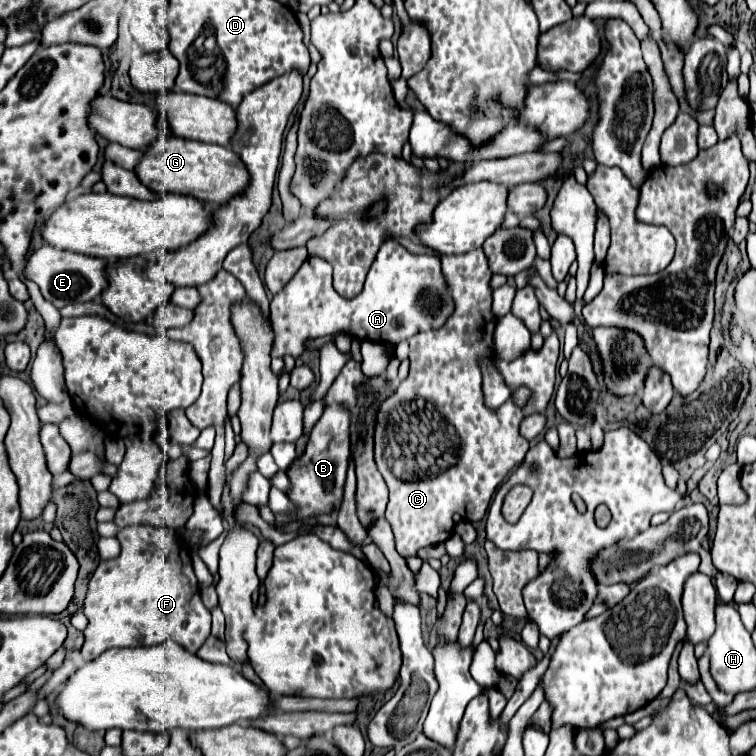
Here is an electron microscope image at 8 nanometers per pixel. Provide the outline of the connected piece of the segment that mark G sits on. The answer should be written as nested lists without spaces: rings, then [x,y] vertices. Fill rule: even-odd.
[[[162,136],[148,146],[136,168],[136,176],[154,192],[192,194],[218,206],[228,204],[232,196],[240,196],[240,192],[248,188],[248,170],[244,168],[240,156],[232,152],[232,148],[186,140],[180,136]]]

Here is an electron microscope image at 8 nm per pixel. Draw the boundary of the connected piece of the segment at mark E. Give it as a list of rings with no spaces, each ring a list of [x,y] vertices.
[[[40,246],[26,262],[26,276],[34,280],[42,292],[42,296],[52,302],[56,308],[64,308],[74,302],[88,302],[100,298],[104,292],[104,260],[96,260],[94,256],[80,256],[76,252],[64,252],[52,246]]]

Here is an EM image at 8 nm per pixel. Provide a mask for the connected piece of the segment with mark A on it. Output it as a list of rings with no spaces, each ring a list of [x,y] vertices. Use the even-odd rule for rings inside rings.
[[[396,240],[380,246],[378,256],[368,272],[364,290],[344,300],[333,288],[332,268],[320,258],[308,258],[296,276],[270,302],[272,312],[272,358],[292,354],[298,358],[304,352],[304,340],[320,338],[336,332],[348,332],[358,340],[398,344],[420,330],[438,328],[452,314],[450,290],[440,272],[438,256],[410,254]]]

